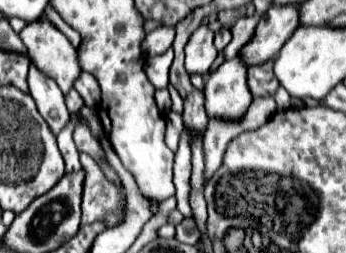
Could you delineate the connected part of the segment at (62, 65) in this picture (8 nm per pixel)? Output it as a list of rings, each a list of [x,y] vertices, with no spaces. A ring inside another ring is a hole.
[[[49,18],[29,22],[19,36],[27,46],[27,56],[31,62],[53,78],[63,92],[69,92],[81,68],[77,64],[77,50],[67,36],[63,36]]]

